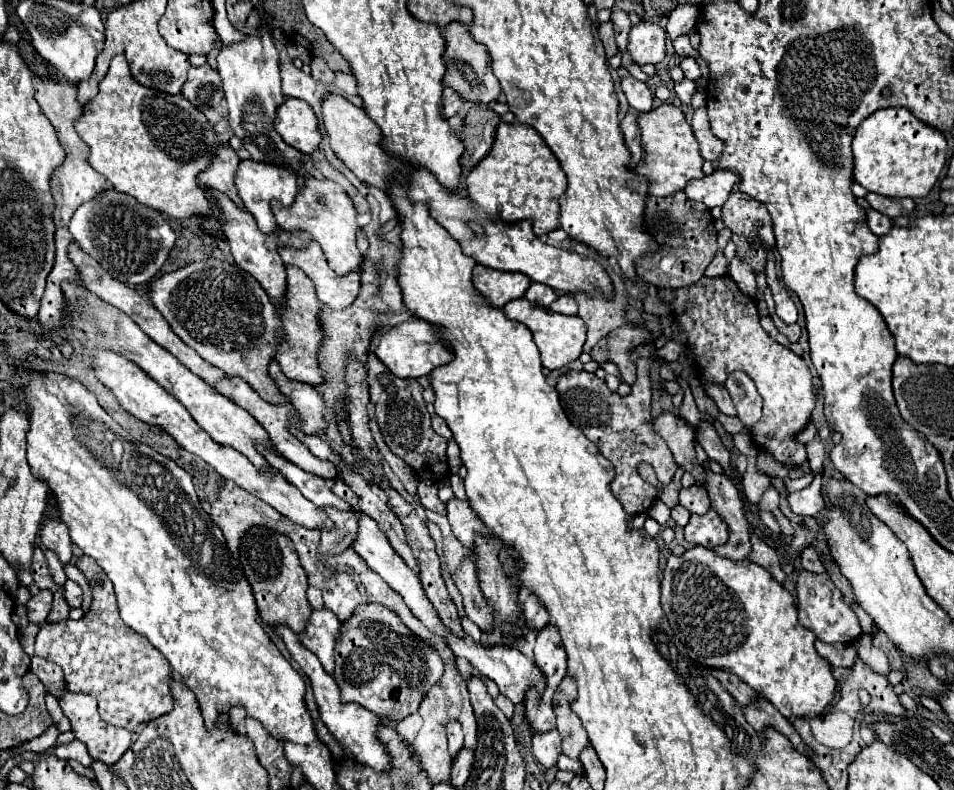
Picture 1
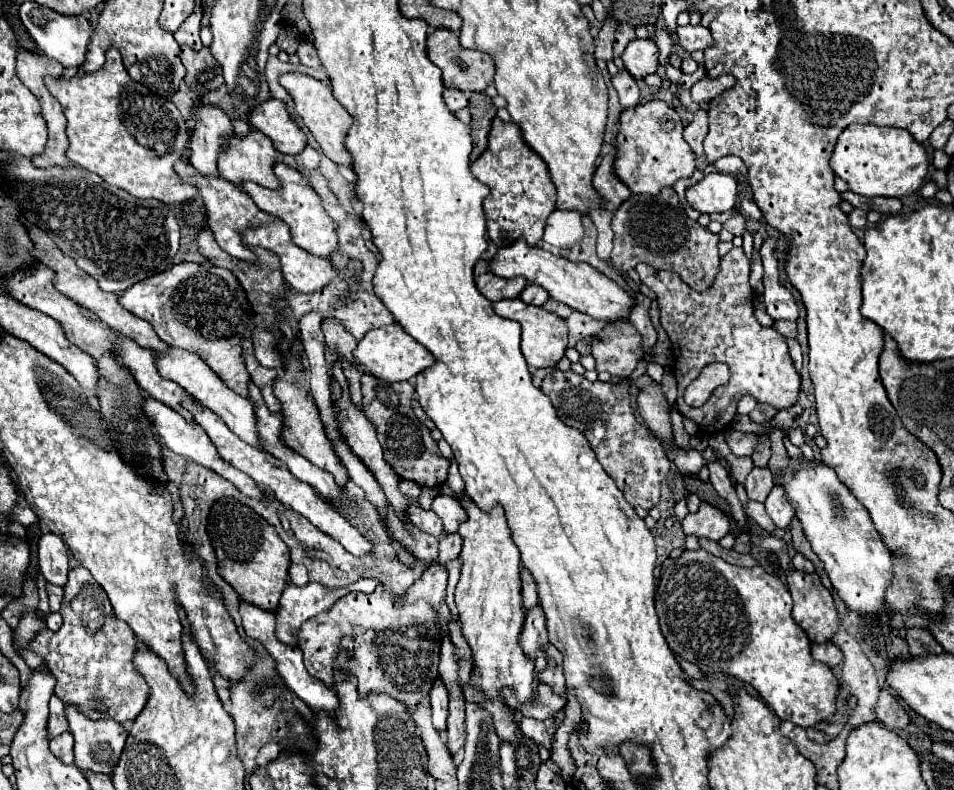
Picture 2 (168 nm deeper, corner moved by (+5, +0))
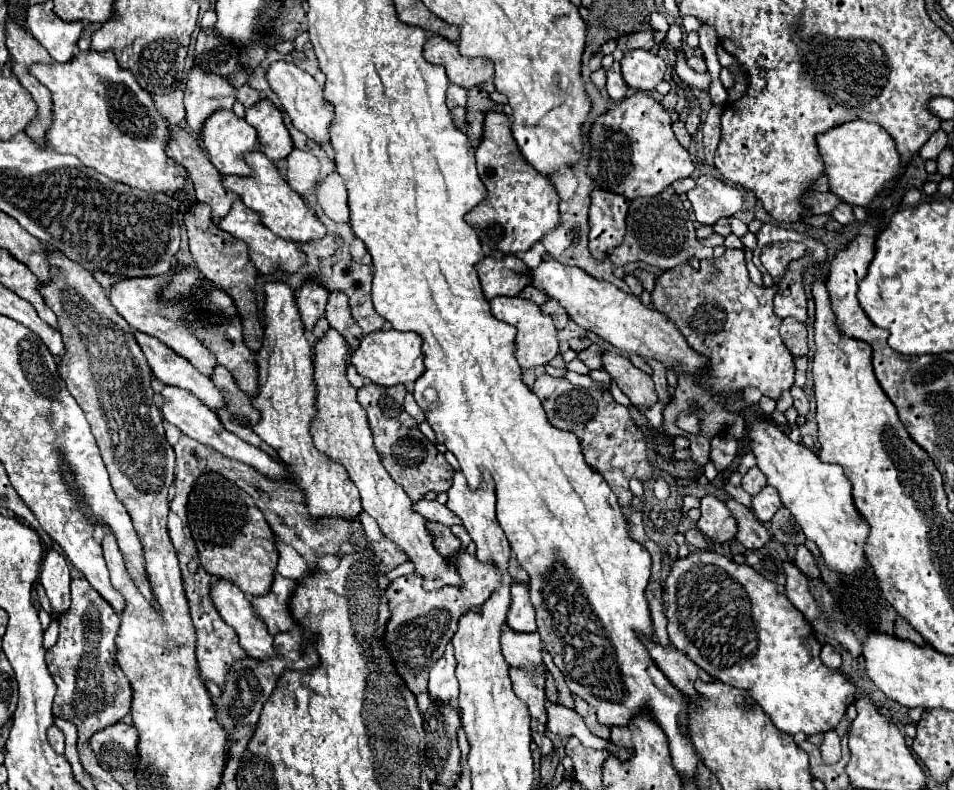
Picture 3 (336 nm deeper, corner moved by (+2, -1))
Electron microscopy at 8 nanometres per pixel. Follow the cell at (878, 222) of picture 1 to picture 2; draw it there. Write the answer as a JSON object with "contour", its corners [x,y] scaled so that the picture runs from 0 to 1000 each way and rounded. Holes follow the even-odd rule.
{"contour":[[[893,265],[889,272],[889,282],[891,282],[891,287],[899,287],[899,290],[908,287],[908,267]]]}

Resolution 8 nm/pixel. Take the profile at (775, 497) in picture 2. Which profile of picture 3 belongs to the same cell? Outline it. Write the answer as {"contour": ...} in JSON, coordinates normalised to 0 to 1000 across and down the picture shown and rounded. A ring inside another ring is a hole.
{"contour":[[[802,615],[802,620],[798,620],[798,625],[789,628],[789,648],[798,661],[808,661],[810,651],[819,643],[819,630],[817,623],[810,615]]]}

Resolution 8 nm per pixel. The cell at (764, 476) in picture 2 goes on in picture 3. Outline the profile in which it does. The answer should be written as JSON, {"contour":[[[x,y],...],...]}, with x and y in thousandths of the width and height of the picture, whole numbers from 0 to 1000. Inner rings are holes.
{"contour":[[[789,590],[781,603],[779,603],[779,610],[777,610],[777,618],[781,623],[785,623],[787,628],[796,625],[800,620],[800,615],[804,615],[804,605],[802,600],[798,600],[798,595],[794,590]]]}

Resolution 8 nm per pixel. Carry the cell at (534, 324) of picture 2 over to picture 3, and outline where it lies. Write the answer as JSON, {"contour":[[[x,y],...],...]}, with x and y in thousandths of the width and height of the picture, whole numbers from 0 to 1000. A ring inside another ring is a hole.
{"contour":[[[521,375],[515,380],[515,395],[519,403],[538,410],[542,415],[542,456],[546,466],[561,466],[561,463],[571,463],[575,461],[584,448],[586,448],[586,430],[584,430],[584,415],[580,413],[580,403],[571,397],[563,385],[544,377],[544,375]]]}

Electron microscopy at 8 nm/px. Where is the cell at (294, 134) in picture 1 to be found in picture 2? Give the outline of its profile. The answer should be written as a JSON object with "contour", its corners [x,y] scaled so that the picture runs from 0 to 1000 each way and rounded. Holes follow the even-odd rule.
{"contour":[[[281,125],[262,143],[262,158],[285,176],[287,189],[298,196],[312,196],[321,186],[321,171],[306,153],[300,133],[291,125]]]}

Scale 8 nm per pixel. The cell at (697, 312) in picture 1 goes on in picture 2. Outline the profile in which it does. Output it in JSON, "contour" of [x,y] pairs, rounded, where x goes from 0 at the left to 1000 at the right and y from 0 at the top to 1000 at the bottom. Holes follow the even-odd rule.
{"contour":[[[767,313],[757,325],[748,361],[736,371],[723,366],[706,343],[688,343],[677,333],[669,333],[667,346],[671,356],[688,371],[692,409],[704,432],[709,454],[706,477],[711,482],[709,518],[719,530],[725,530],[735,548],[748,551],[763,544],[773,524],[773,510],[780,500],[788,500],[795,510],[805,510],[813,518],[824,518],[836,508],[839,475],[826,449],[824,427],[813,416],[801,416],[790,401],[790,368],[784,358],[786,330],[778,313]],[[748,457],[765,465],[765,482],[753,490],[748,503],[736,515],[721,515],[715,505],[717,492],[730,480],[736,465]]]}

